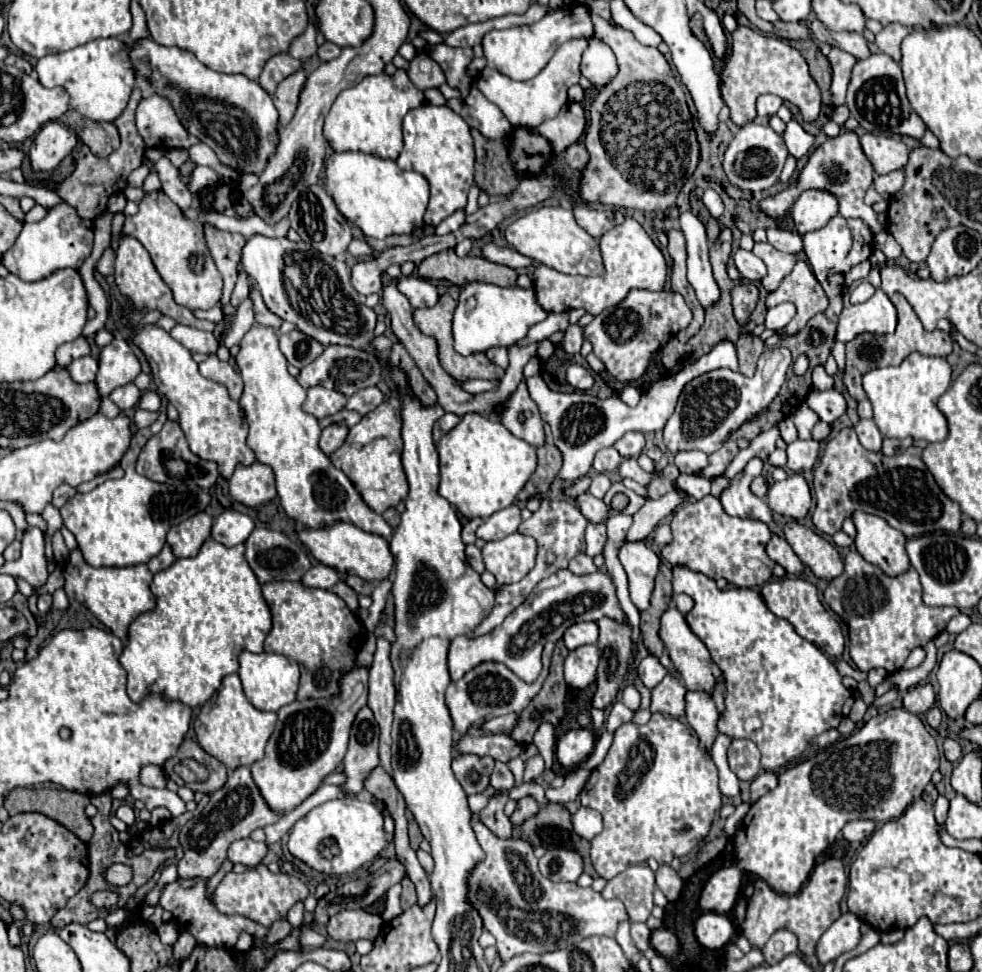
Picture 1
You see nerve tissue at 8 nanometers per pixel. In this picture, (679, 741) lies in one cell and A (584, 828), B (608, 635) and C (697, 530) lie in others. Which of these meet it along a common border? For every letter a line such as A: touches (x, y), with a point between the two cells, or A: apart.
A: touches (598, 813)
B: apart
C: apart

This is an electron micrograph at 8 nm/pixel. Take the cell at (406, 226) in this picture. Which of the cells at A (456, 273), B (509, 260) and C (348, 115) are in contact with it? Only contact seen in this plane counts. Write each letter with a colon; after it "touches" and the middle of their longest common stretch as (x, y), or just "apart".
A: apart
B: apart
C: touches (363, 152)

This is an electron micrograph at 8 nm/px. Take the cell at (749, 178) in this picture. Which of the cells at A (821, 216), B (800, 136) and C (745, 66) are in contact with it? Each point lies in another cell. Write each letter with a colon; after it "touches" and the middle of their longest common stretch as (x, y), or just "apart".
A: apart
B: touches (785, 144)
C: touches (745, 123)

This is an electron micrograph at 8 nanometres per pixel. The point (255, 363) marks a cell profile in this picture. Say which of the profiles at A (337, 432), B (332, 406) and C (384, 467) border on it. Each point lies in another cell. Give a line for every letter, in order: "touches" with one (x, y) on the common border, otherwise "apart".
A: touches (319, 445)
B: touches (305, 411)
C: touches (353, 486)

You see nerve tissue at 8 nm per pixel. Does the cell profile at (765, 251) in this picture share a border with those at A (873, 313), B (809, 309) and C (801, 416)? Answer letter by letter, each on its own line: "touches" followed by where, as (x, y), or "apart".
A: apart
B: touches (784, 278)
C: apart

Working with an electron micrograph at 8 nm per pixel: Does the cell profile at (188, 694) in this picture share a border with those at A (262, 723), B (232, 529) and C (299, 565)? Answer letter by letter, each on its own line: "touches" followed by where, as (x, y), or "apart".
A: touches (220, 684)
B: touches (224, 544)
C: touches (249, 565)

